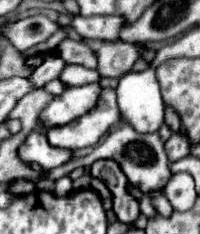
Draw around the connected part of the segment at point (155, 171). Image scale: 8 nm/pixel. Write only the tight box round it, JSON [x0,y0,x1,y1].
[32,121,172,195]

